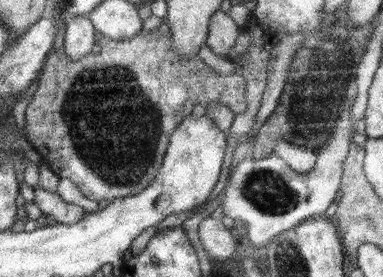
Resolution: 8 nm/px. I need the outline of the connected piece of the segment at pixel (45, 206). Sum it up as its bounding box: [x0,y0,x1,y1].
[33,184,85,225]

